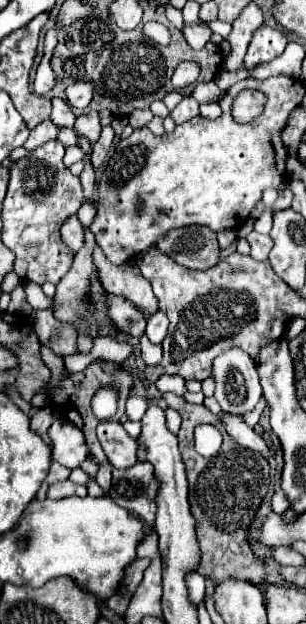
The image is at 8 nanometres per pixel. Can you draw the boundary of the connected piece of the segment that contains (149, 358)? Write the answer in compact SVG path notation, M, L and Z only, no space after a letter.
M142 336L142 340L140 340L140 350L142 350L142 360L146 364L158 364L162 358L162 348L152 346L152 342L148 342L146 336Z

